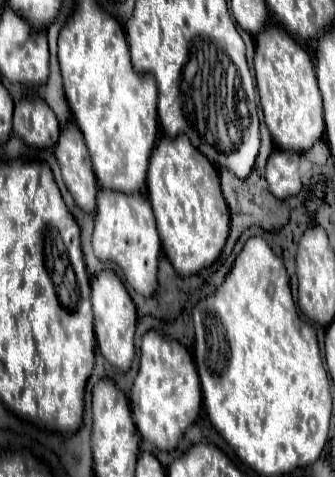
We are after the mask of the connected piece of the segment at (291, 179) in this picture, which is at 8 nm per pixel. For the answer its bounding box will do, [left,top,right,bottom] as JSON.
[266,149,302,199]

